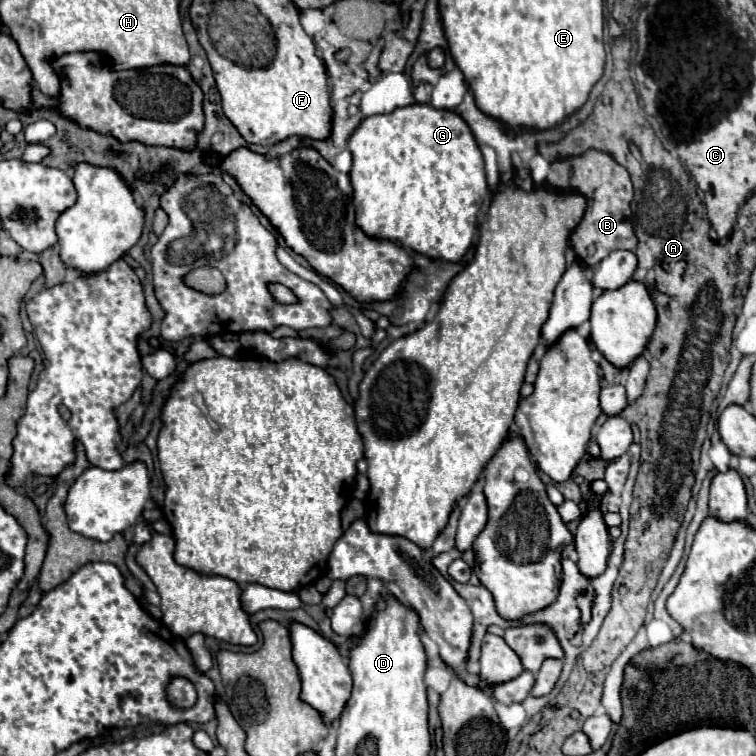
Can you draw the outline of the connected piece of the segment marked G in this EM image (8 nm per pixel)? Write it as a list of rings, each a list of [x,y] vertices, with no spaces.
[[[408,105],[388,115],[366,117],[348,139],[352,153],[350,181],[354,187],[356,225],[372,239],[386,239],[414,249],[430,259],[458,263],[472,245],[478,213],[488,197],[482,153],[466,121],[454,111],[438,111],[430,105]]]

